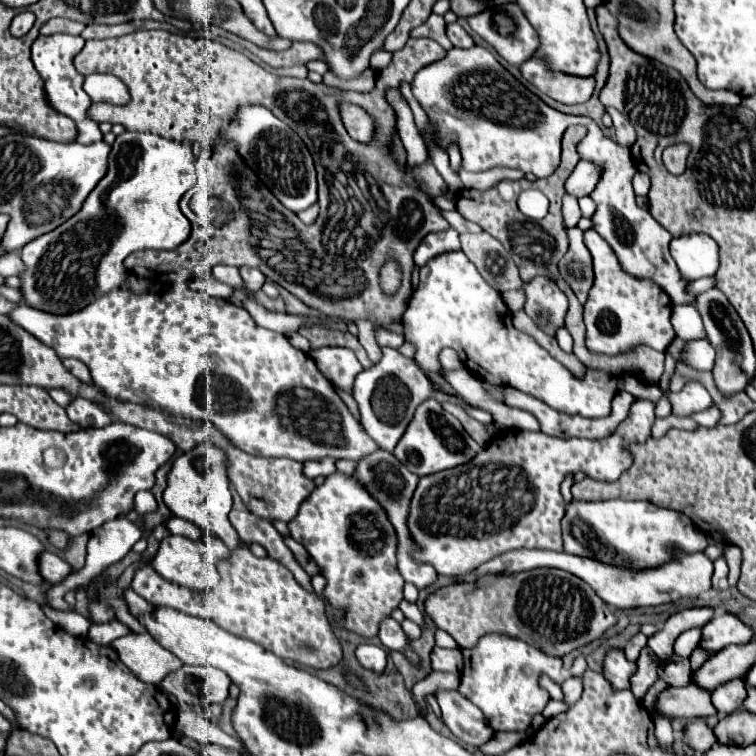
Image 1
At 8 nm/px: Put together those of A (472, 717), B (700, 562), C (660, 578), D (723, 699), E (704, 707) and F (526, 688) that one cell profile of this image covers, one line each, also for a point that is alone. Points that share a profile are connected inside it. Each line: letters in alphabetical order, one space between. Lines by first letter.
A
B C
D
E
F

